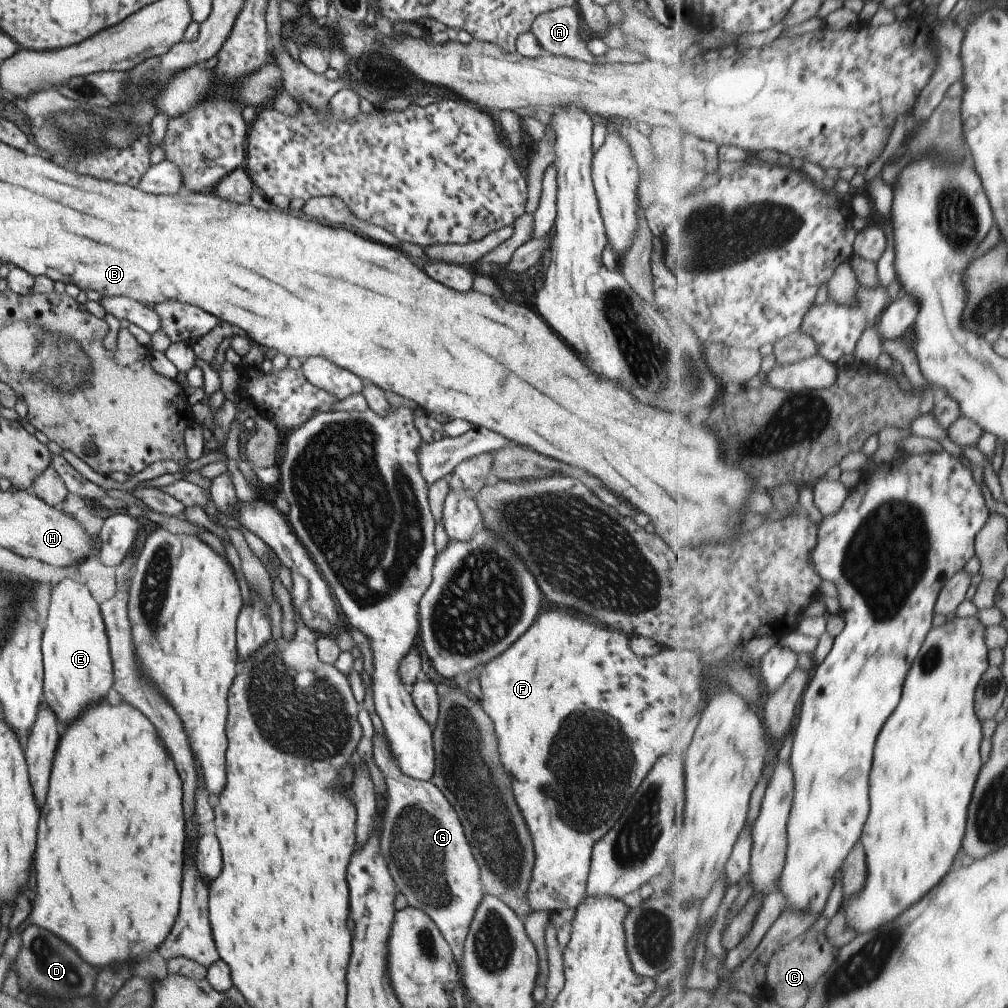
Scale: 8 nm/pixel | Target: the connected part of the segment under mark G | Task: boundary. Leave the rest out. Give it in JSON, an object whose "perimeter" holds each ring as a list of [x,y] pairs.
{"perimeter":[[[374,733],[373,735],[373,758],[374,762],[376,762],[381,774],[384,778],[384,782],[386,783],[387,793],[386,799],[383,802],[383,814],[382,814],[382,822],[381,822],[381,850],[383,857],[386,858],[386,864],[388,864],[388,868],[390,868],[390,874],[394,879],[395,885],[398,888],[398,892],[404,894],[406,898],[408,898],[408,904],[414,907],[418,907],[422,909],[432,921],[435,922],[435,925],[440,929],[442,936],[446,939],[446,942],[450,945],[452,949],[454,958],[456,960],[456,964],[459,966],[460,972],[460,962],[462,962],[463,952],[465,949],[465,940],[468,934],[468,929],[470,923],[472,922],[472,917],[474,916],[475,910],[478,908],[480,901],[482,900],[483,894],[485,890],[482,888],[481,882],[481,870],[474,858],[474,855],[471,853],[471,848],[469,842],[467,841],[462,823],[456,814],[452,805],[448,802],[448,799],[440,792],[440,789],[430,780],[430,781],[421,781],[418,779],[410,778],[406,776],[398,766],[395,758],[392,757],[387,738],[384,735],[380,735],[378,733]]]}

